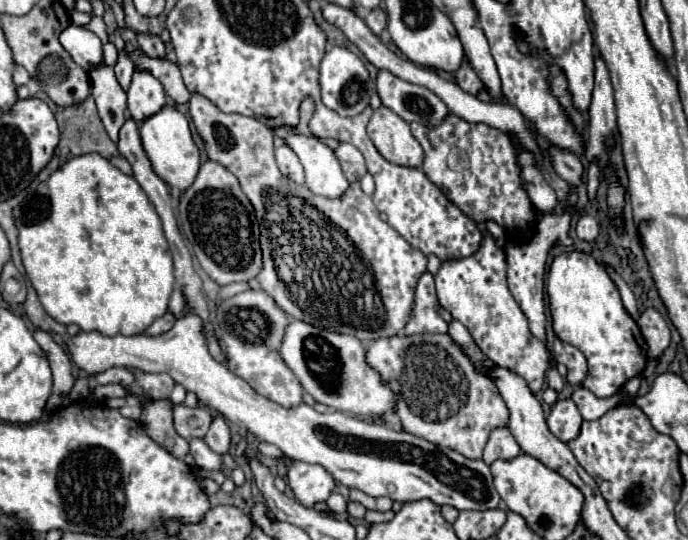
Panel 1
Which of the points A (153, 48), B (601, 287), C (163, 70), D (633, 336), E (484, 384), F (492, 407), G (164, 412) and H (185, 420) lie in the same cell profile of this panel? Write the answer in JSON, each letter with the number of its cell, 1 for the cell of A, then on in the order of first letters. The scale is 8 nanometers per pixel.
{"A":1,"B":2,"C":3,"D":2,"E":4,"F":4,"G":5,"H":6}

